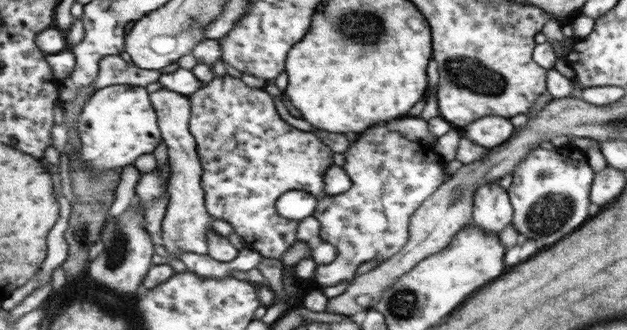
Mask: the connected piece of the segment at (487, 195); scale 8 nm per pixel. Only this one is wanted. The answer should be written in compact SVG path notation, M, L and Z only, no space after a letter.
M495 180L491 184L485 182L483 186L479 186L476 196L471 201L471 223L485 232L499 234L514 218L509 196L501 188L500 180Z

